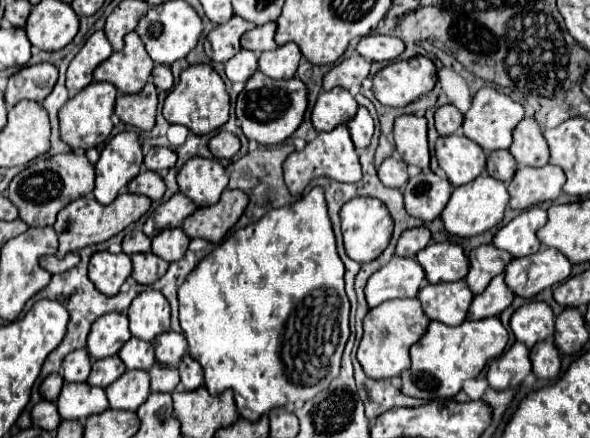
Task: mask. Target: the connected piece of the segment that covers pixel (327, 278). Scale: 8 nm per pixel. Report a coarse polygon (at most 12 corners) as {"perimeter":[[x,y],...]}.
{"perimeter":[[321,187],[179,287],[243,419],[309,401],[349,339]]}

